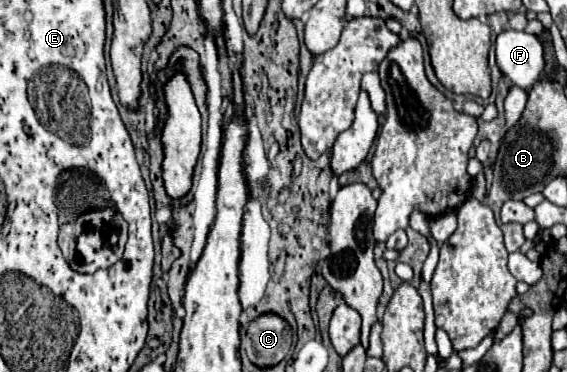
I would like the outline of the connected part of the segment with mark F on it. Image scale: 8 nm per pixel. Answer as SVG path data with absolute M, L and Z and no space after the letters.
M503 30L495 40L497 66L511 82L523 90L529 90L543 70L543 46L527 32Z

